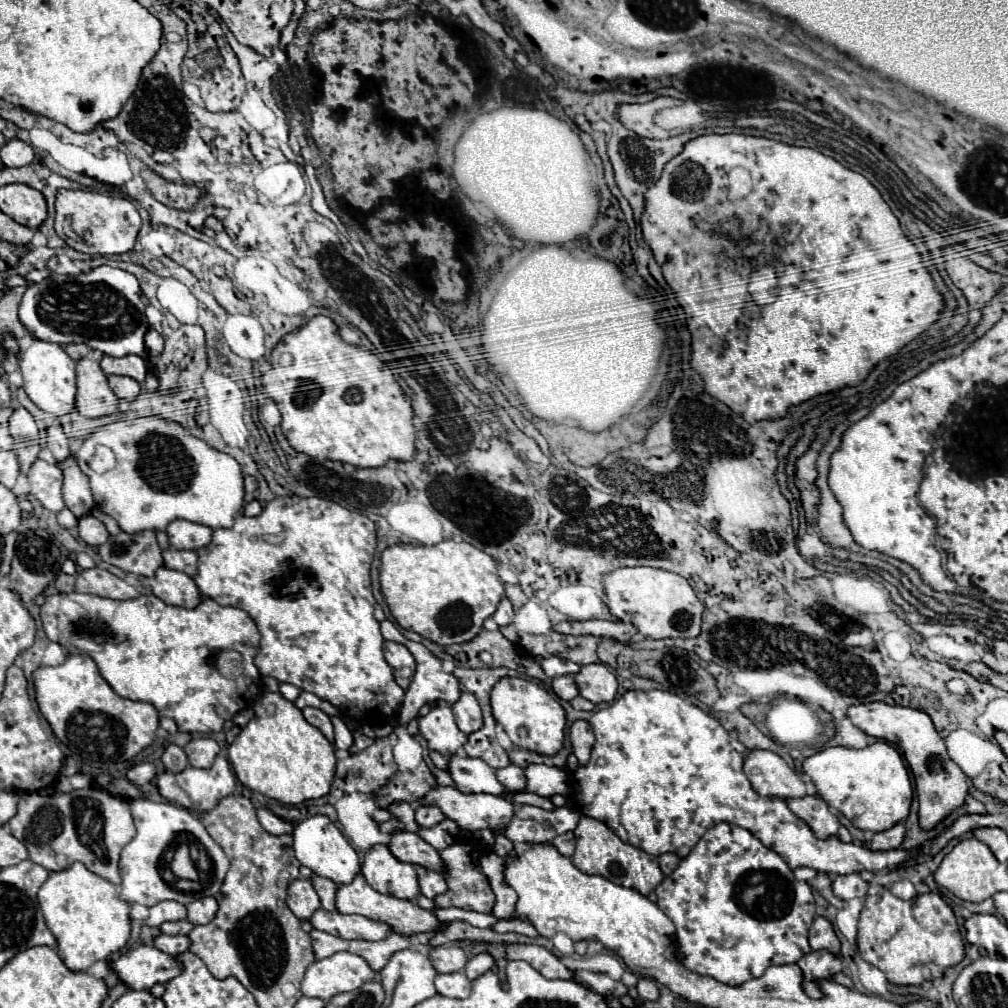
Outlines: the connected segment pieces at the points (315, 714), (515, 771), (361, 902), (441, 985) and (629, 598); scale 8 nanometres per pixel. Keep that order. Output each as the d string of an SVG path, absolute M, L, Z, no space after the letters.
M304 708L302 712L304 712L304 718L306 718L312 726L316 726L330 742L334 742L334 728L332 728L332 722L330 722L330 716L328 716L328 714L324 714L324 712L318 710L318 708Z
M510 764L506 768L500 768L496 770L496 778L498 782L508 788L508 790L524 790L526 788L526 774L520 766L516 764Z
M358 874L350 884L338 888L338 892L336 892L336 906L338 906L338 912L342 912L342 914L360 914L360 916L366 916L370 920L384 922L384 924L390 926L392 932L402 934L402 936L414 936L414 934L420 934L420 932L440 932L440 930L446 930L446 924L442 924L436 918L434 912L420 908L412 900L400 900L396 896L376 892L364 880L362 874Z
M454 972L454 974L438 974L434 980L434 986L438 994L448 996L448 998L466 998L470 996L472 982L466 978L464 972Z
M650 566L618 568L606 576L604 592L610 612L622 622L632 622L648 638L694 638L700 634L704 604L680 574Z

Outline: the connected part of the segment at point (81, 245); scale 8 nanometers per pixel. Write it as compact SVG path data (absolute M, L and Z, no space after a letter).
M58 190L56 194L56 234L74 250L90 256L114 256L134 248L136 234L142 226L134 204L124 196L112 196L96 190Z

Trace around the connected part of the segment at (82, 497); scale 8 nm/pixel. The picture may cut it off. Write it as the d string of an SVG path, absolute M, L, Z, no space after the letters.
M70 454L62 462L58 462L60 470L64 472L64 502L66 508L72 510L76 518L82 518L92 512L94 508L94 498L90 490L90 478L80 470L78 460Z

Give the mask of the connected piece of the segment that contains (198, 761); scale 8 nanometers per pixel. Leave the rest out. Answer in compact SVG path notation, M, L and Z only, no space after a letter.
M196 738L196 740L190 740L190 742L184 746L184 752L188 754L190 766L210 768L210 764L212 764L214 758L216 758L216 754L220 752L220 746L218 746L218 742L212 740L212 738Z

